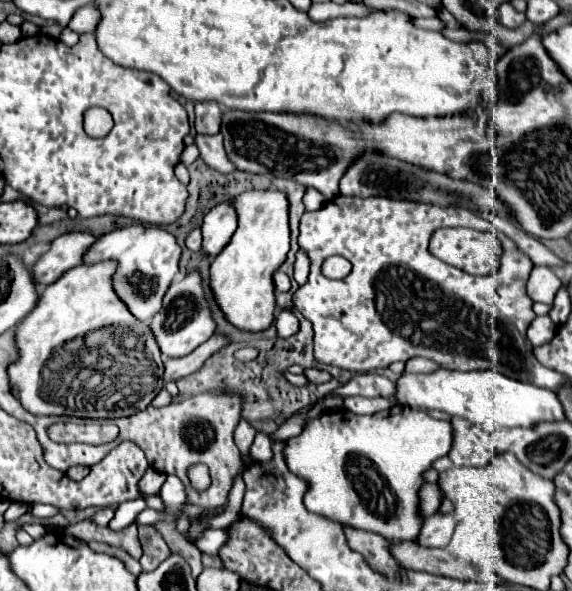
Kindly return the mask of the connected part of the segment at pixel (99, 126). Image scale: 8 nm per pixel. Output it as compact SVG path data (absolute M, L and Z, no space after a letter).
M92 107L84 112L84 130L90 136L106 136L113 125L111 114L104 108Z

